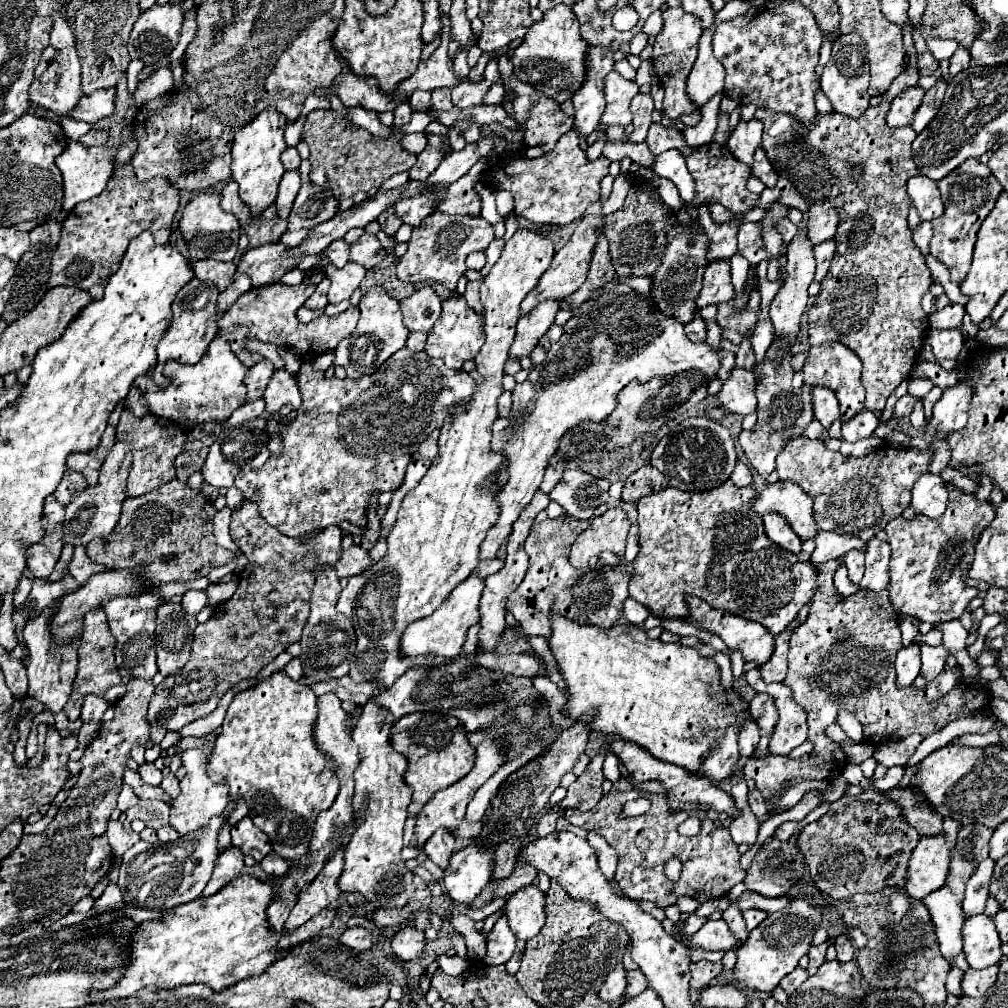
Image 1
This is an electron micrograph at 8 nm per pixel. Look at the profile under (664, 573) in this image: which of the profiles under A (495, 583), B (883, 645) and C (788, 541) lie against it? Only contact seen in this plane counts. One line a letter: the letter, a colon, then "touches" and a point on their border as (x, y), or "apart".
A: apart
B: touches (818, 586)
C: touches (774, 541)

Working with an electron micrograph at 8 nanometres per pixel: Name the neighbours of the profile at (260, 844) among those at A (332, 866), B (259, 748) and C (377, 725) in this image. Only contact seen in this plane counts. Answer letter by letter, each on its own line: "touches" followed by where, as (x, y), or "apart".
A: apart
B: touches (267, 836)
C: apart

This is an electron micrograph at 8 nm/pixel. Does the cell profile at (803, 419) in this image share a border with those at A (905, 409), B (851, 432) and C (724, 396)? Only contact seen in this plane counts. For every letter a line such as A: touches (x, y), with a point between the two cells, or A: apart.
A: apart
B: apart
C: touches (756, 396)

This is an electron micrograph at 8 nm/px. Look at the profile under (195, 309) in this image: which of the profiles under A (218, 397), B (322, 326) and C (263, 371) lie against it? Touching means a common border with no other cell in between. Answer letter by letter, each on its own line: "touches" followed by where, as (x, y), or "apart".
A: touches (179, 363)
B: touches (216, 322)
C: apart

